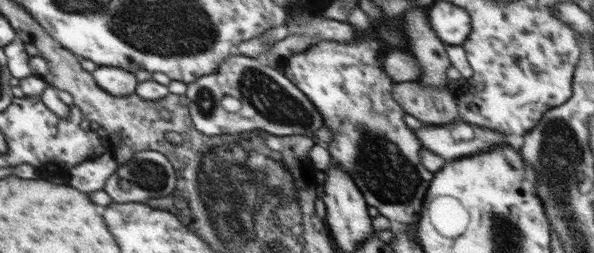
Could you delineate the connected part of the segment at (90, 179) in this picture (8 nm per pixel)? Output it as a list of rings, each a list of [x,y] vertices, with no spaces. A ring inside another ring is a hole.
[[[109,150],[99,157],[87,159],[81,164],[77,164],[71,170],[69,184],[81,192],[103,190],[107,179],[117,170],[117,167],[114,152]]]

